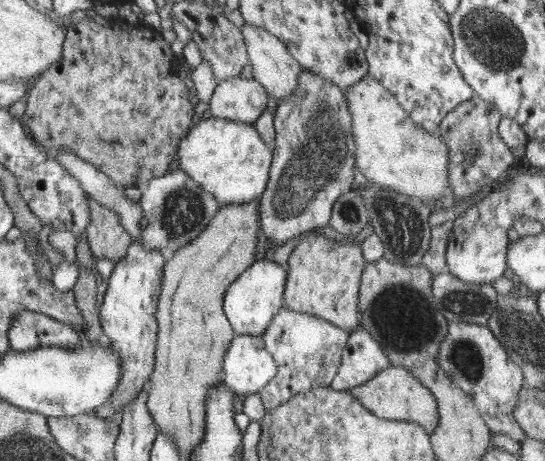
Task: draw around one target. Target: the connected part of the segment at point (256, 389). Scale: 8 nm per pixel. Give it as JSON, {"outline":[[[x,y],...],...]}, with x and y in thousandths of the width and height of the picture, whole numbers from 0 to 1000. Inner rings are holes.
{"outline":[[[440,727],[431,731],[415,766],[409,829],[418,835],[437,859],[475,852],[492,837],[512,809],[512,794],[499,766],[492,761],[488,740],[481,727]]]}

